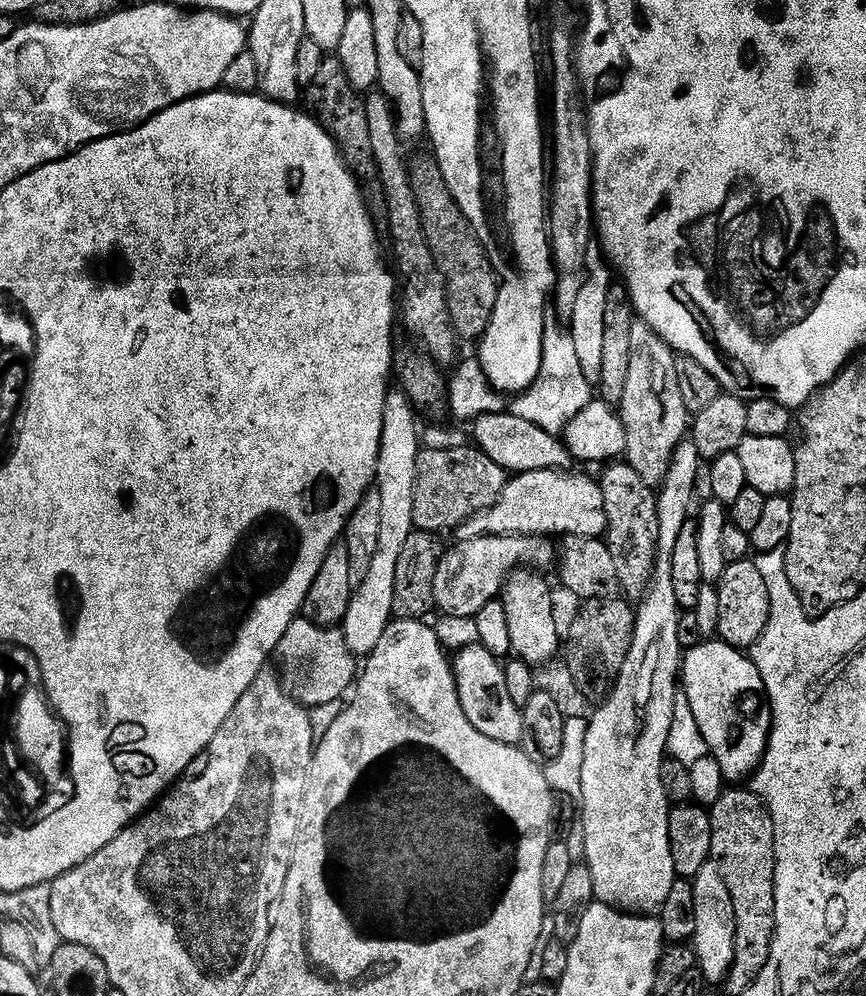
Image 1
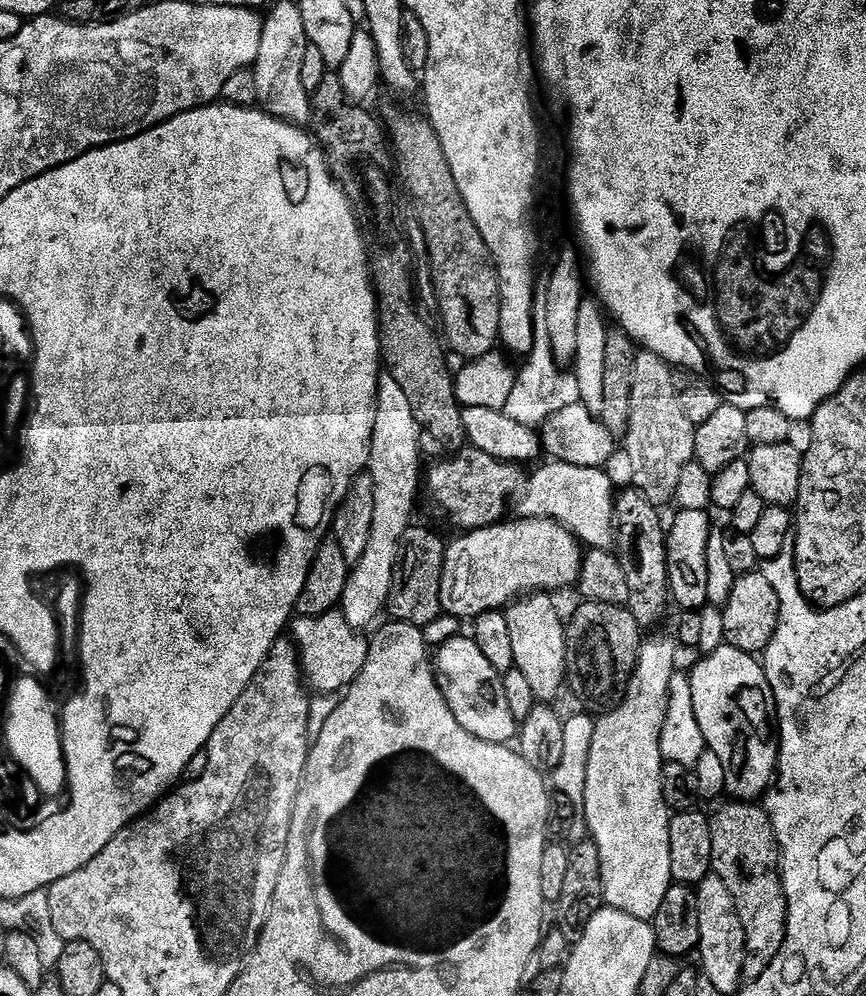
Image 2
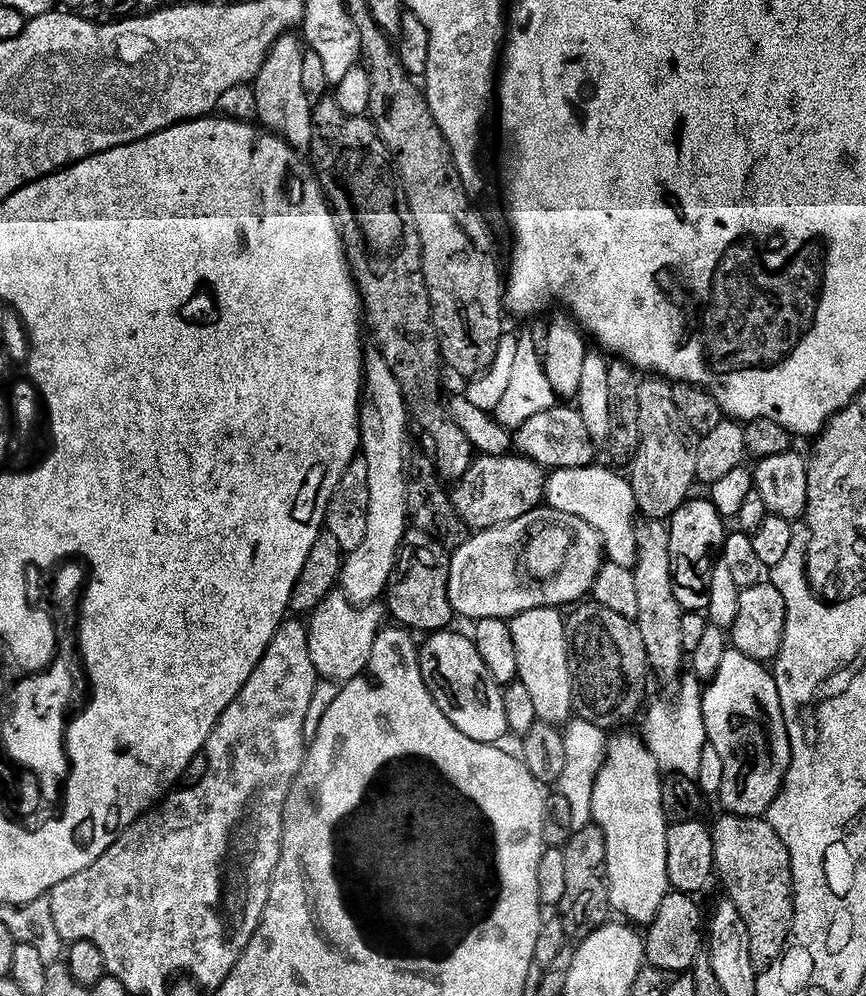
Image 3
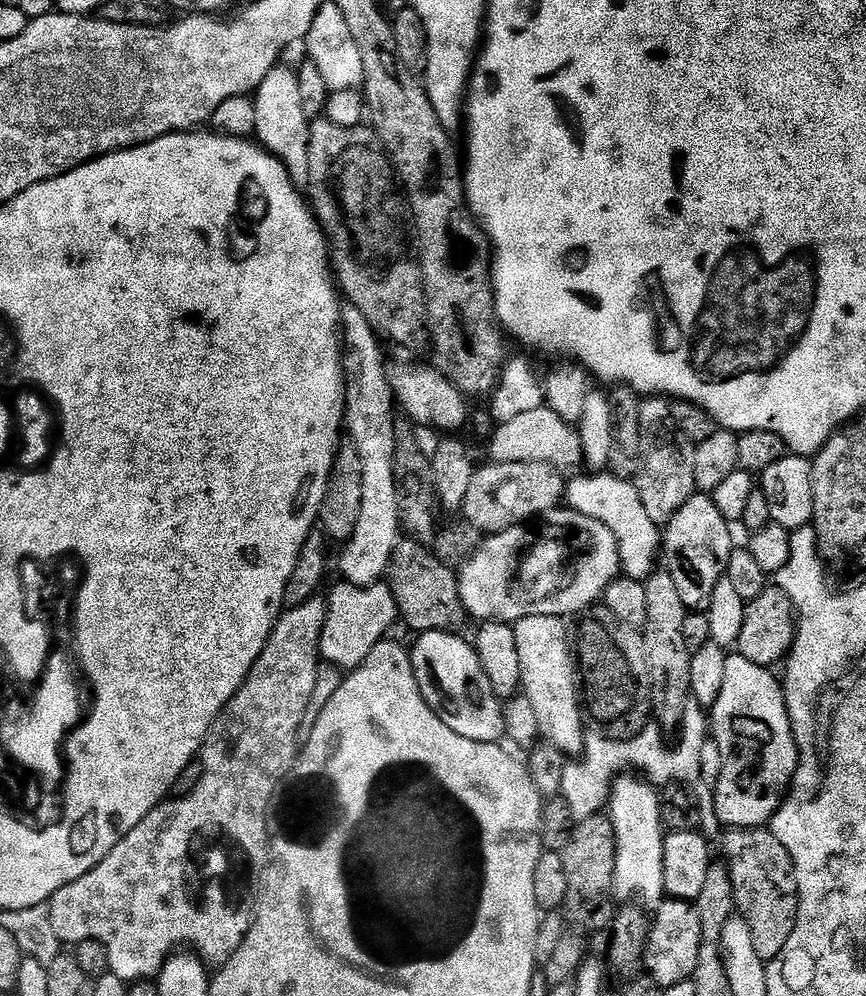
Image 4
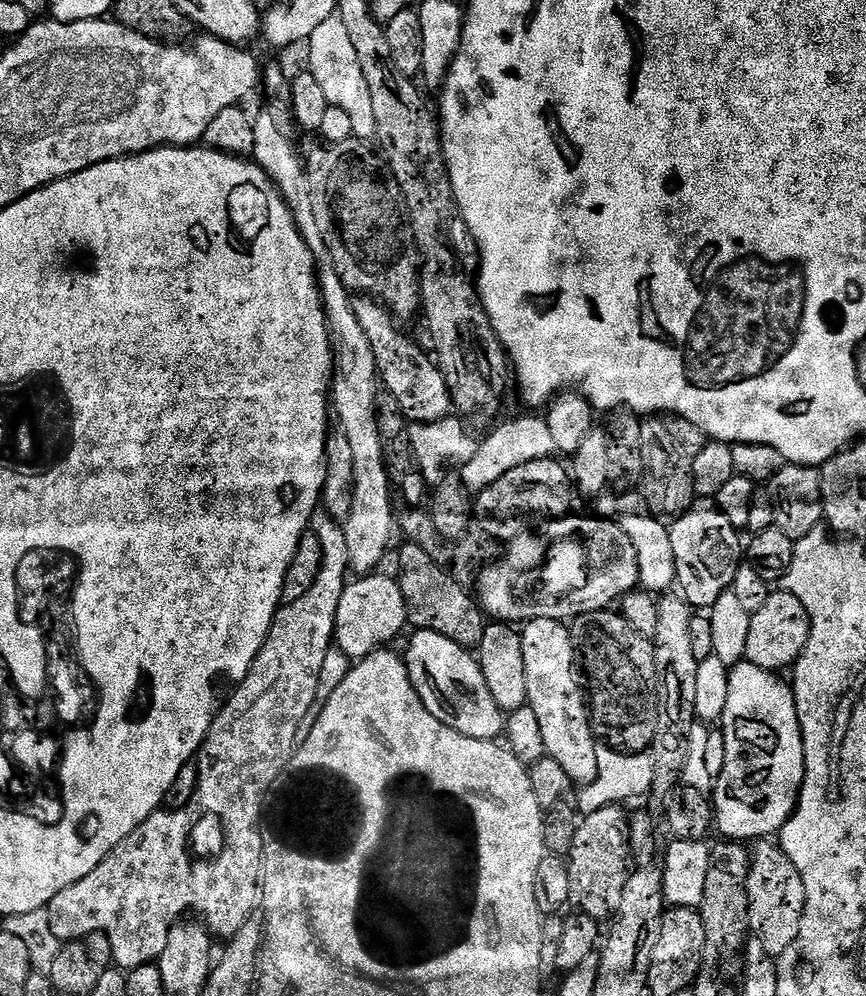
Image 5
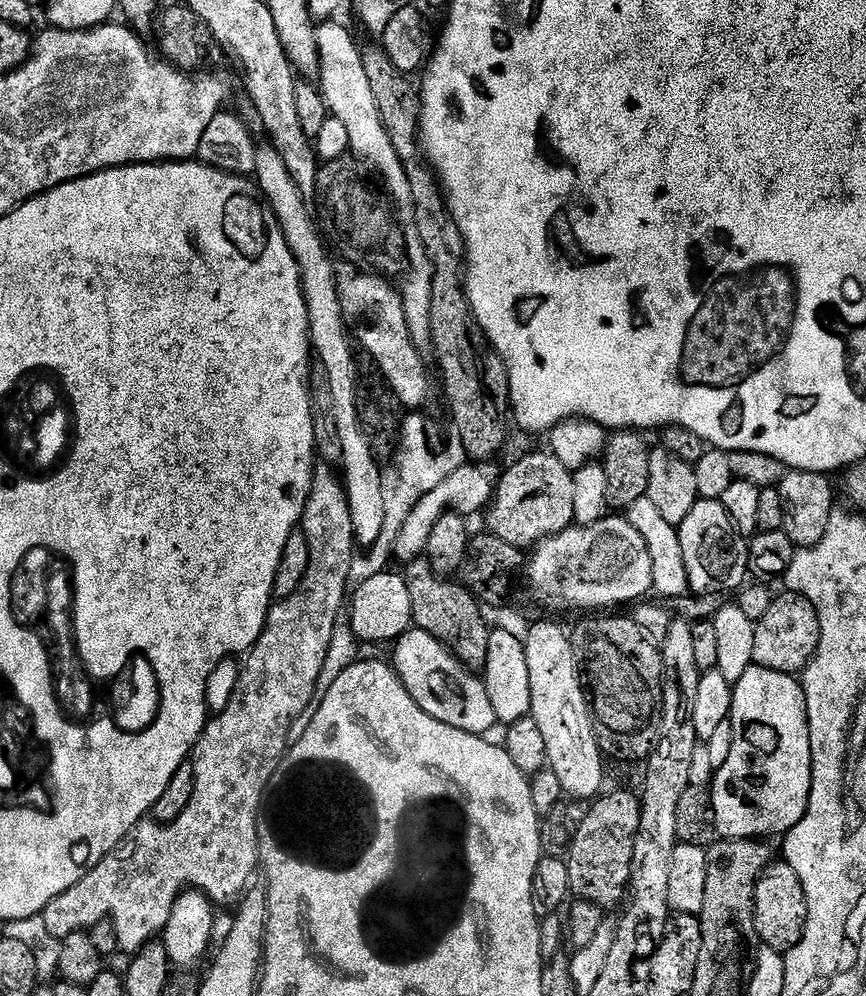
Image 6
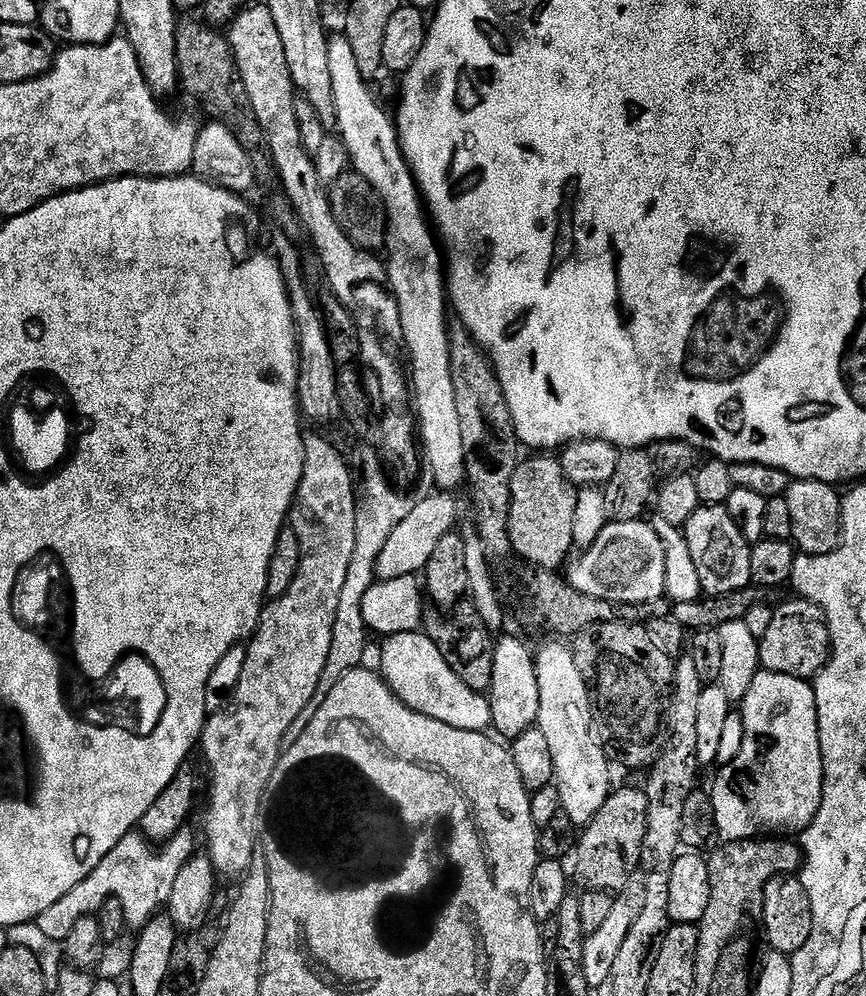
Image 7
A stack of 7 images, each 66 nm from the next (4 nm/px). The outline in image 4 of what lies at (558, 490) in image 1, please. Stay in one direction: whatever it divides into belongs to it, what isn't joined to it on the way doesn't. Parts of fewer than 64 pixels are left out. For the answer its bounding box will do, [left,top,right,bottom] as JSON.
[566,474,662,581]

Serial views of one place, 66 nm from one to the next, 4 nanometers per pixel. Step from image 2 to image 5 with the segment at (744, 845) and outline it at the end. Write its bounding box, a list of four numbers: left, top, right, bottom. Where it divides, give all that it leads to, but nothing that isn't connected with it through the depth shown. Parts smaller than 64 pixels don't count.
[746,842,806,958]

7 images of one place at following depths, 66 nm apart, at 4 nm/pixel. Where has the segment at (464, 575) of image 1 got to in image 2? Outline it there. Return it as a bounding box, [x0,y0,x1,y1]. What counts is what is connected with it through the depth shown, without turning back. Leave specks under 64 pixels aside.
[440,518,585,618]

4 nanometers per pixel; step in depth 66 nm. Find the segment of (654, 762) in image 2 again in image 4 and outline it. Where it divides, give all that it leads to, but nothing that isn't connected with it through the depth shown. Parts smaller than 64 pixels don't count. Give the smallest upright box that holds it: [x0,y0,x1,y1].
[606,774,666,906]

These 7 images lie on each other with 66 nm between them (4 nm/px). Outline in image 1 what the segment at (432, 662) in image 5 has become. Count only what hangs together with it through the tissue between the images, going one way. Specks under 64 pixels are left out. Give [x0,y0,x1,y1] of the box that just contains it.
[453,643,524,746]

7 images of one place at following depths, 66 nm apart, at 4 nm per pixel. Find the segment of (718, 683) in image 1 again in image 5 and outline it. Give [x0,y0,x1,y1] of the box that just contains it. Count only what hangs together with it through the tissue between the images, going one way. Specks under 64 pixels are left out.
[714,662,804,842]

